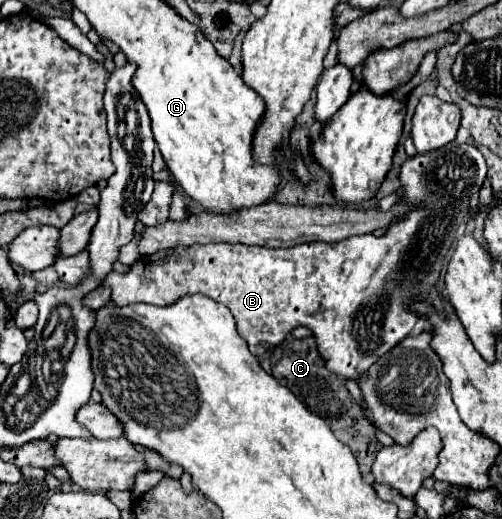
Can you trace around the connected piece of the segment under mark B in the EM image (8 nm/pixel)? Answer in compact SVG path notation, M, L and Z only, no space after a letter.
M452 141L442 149L424 155L418 153L402 163L400 203L408 203L412 209L402 219L390 223L382 237L360 235L336 243L316 241L290 249L268 249L256 245L248 247L242 243L210 243L188 247L176 245L140 257L132 263L132 267L128 267L126 273L110 271L102 283L112 289L112 301L120 307L130 303L168 305L190 293L208 295L232 311L240 337L248 343L250 353L256 357L280 345L292 329L304 325L312 331L326 367L342 379L358 379L376 359L380 359L414 329L418 313L412 303L426 301L430 291L436 287L440 271L456 245L456 231L468 221L470 209L478 199L478 191L484 179L486 161L482 153L472 145L458 145Z

